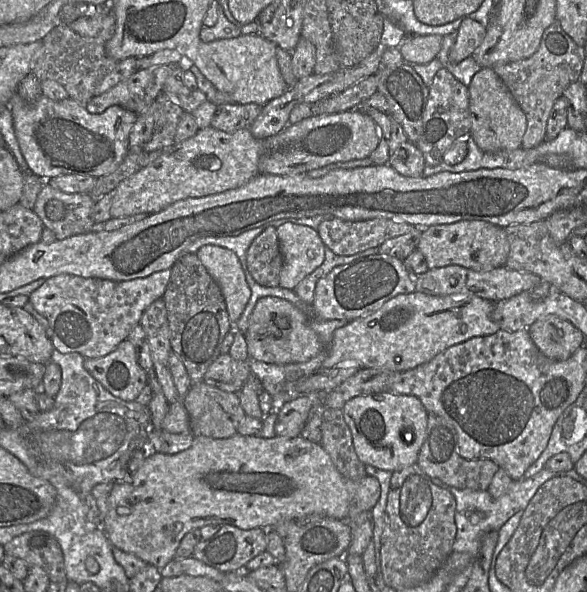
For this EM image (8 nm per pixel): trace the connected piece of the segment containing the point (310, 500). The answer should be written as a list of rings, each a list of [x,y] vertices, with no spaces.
[[[235,434],[230,438],[214,439],[206,436],[194,436],[192,445],[176,454],[164,454],[149,452],[142,465],[131,479],[114,482],[108,497],[108,510],[101,523],[101,528],[105,532],[109,542],[113,547],[133,554],[147,564],[151,564],[162,569],[166,564],[175,558],[175,552],[182,538],[194,529],[200,529],[206,525],[233,525],[243,530],[254,528],[272,529],[281,522],[296,520],[300,517],[319,514],[337,520],[348,520],[356,517],[362,511],[371,510],[379,500],[381,487],[379,481],[370,475],[360,480],[351,480],[344,477],[335,467],[330,456],[320,443],[311,442],[301,436],[287,438],[274,436],[263,438],[261,436],[243,436]]]

